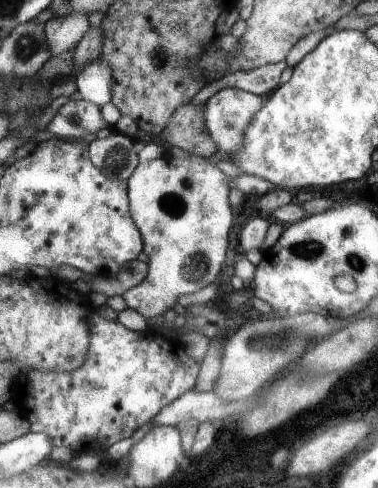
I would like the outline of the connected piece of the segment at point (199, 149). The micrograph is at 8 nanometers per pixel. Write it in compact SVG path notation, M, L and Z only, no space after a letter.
M203 97L177 108L161 135L171 147L178 147L193 156L213 159L217 151L217 143L209 137L205 127Z

